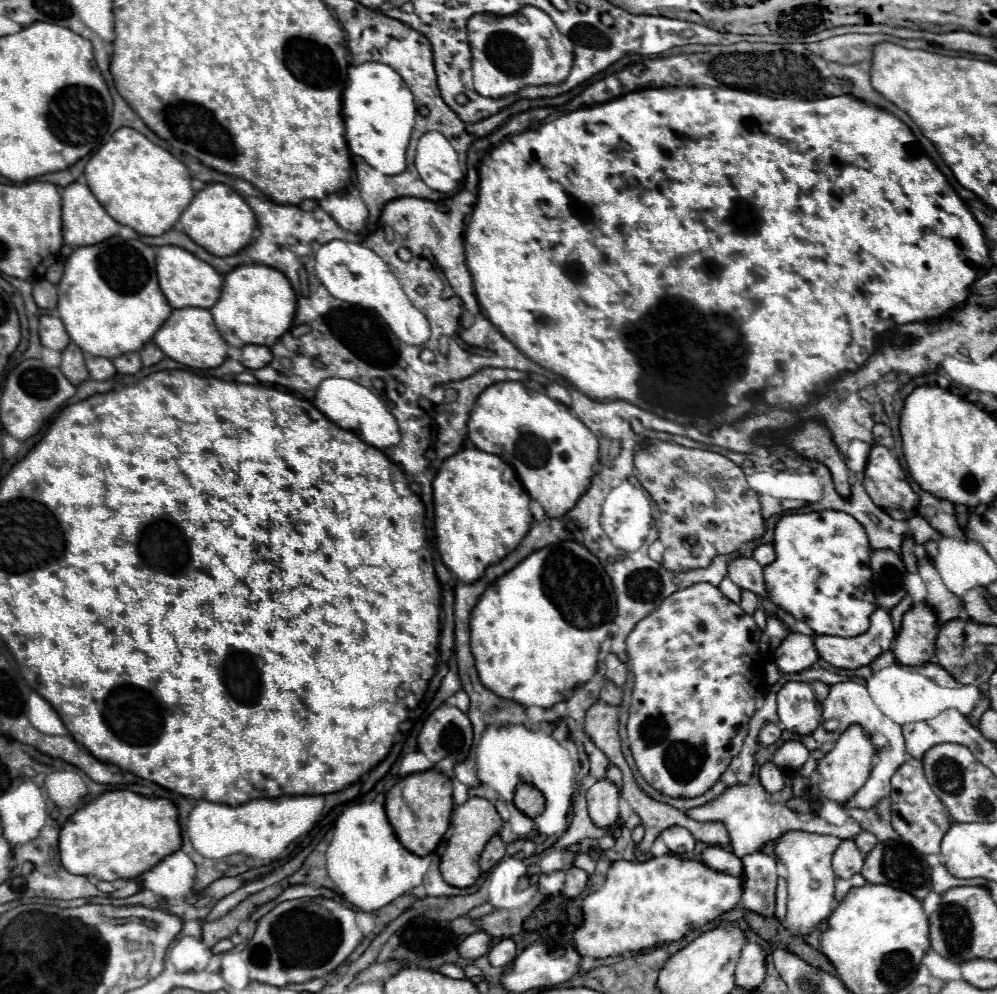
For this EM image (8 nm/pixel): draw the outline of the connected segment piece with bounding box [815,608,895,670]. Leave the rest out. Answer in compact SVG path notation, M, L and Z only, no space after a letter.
M877 608L871 616L871 628L855 638L839 636L817 636L815 646L819 656L835 668L855 670L871 664L877 656L891 648L895 628L887 610Z

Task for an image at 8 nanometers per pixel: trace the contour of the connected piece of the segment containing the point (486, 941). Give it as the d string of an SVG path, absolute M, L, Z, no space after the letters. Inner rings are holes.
M477 930L477 932L473 932L471 936L467 936L467 938L459 944L459 954L461 954L463 958L475 960L475 958L487 954L491 944L493 944L493 938L491 938L487 932Z

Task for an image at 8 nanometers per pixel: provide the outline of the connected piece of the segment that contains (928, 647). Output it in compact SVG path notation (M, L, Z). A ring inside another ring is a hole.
M913 604L901 622L901 630L893 642L893 654L899 664L921 666L935 656L935 636L939 632L937 612L927 604Z

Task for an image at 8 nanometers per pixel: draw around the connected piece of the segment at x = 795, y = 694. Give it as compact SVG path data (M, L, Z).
M787 682L777 692L777 714L785 730L811 734L821 722L821 706L807 682Z

